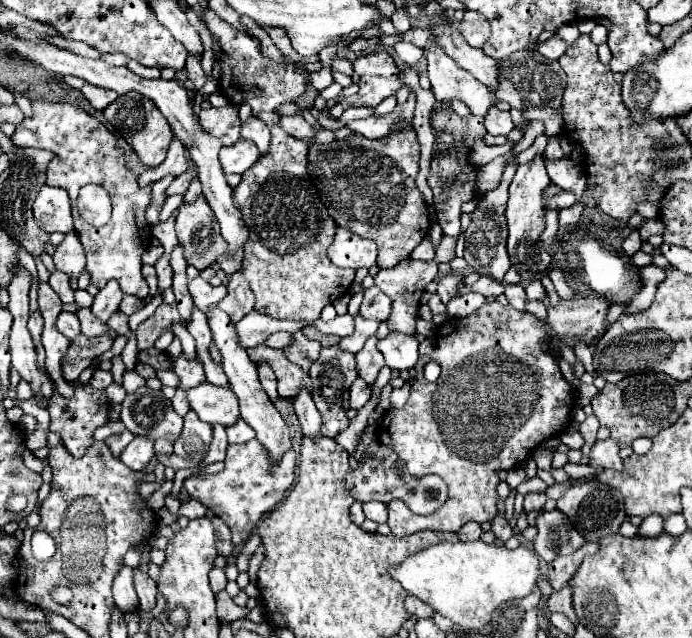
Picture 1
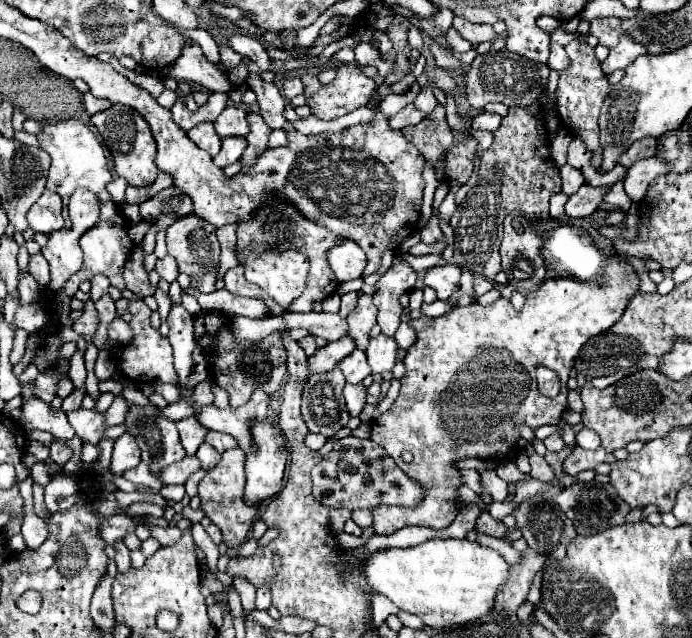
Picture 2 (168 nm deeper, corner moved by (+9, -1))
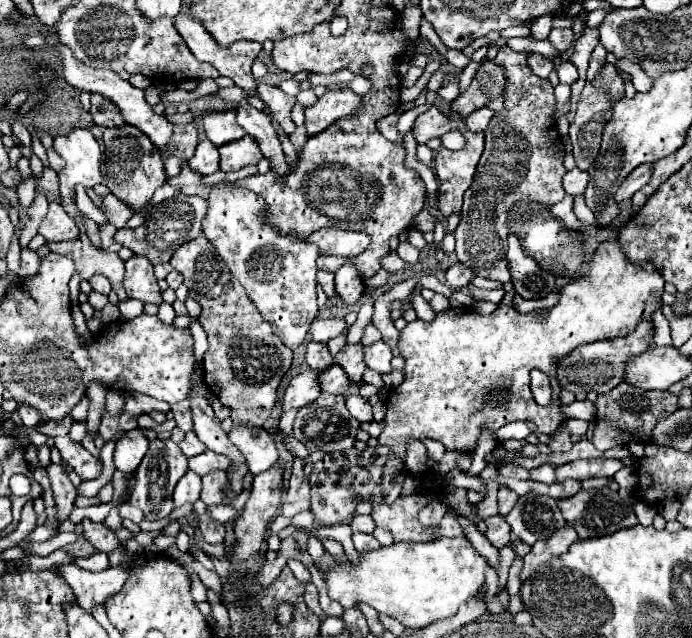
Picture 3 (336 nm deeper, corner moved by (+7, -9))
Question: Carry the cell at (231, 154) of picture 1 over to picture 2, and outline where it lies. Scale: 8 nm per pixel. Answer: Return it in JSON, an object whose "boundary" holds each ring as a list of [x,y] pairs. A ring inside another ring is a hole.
{"boundary":[[[237,136],[237,138],[225,138],[223,146],[221,146],[221,152],[213,158],[213,162],[219,168],[225,168],[225,166],[237,162],[243,156],[245,148],[247,148],[247,140],[245,138],[241,138],[241,136]]]}

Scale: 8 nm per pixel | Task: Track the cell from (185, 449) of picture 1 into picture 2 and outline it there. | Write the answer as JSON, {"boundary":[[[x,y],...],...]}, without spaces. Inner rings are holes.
{"boundary":[[[189,416],[185,420],[179,420],[177,430],[179,430],[181,444],[187,450],[187,454],[195,454],[197,448],[203,444],[205,434],[207,434],[207,430],[201,424],[197,424],[197,420],[193,416]]]}

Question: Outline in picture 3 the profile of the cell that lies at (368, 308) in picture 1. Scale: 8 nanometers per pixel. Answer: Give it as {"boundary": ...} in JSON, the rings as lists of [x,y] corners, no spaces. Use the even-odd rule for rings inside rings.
{"boundary":[[[363,342],[347,344],[335,356],[335,364],[339,364],[353,382],[361,382],[361,376],[367,370],[367,364],[363,364]]]}

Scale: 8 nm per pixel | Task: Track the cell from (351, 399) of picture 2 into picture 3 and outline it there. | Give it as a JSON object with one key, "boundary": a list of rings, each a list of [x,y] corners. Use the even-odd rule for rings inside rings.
{"boundary":[[[353,394],[353,396],[347,396],[347,410],[349,414],[359,420],[359,422],[371,422],[373,420],[373,414],[371,414],[371,404],[367,402],[367,398],[359,396],[359,394]]]}

